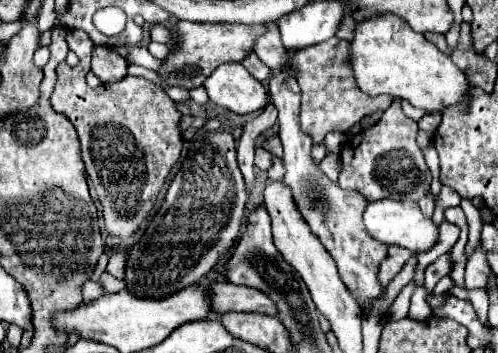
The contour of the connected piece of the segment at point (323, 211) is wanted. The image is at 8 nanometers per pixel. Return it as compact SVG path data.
M275 72L269 80L269 92L271 102L275 104L279 112L279 138L283 144L283 166L285 166L285 178L283 184L291 188L293 200L309 224L311 232L321 240L325 250L333 256L339 268L339 276L357 300L357 304L363 308L369 300L375 300L381 296L381 282L377 280L379 264L387 256L387 248L383 242L369 236L363 224L363 212L367 206L365 196L361 196L355 190L343 190L337 184L333 184L321 168L315 164L311 156L313 140L301 130L299 124L299 112L301 112L301 88L297 80L289 78L283 72Z

